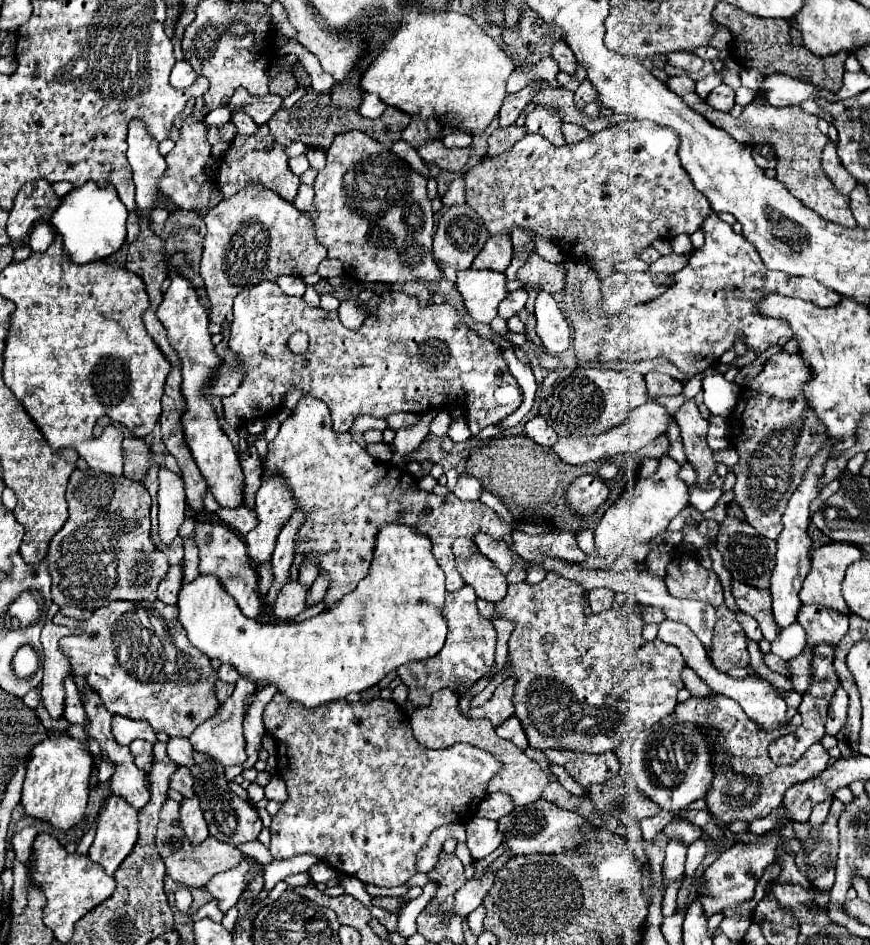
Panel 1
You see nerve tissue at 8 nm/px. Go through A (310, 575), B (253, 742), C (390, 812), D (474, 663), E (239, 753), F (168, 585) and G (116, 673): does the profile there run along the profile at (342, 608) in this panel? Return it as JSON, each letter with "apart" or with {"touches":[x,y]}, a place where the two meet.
{"A":"apart","B":{"touches":[272,684]},"C":{"touches":[307,706]},"D":{"touches":[444,639]},"E":{"touches":[250,678]},"F":{"touches":[177,594]},"G":{"touches":[188,637]}}

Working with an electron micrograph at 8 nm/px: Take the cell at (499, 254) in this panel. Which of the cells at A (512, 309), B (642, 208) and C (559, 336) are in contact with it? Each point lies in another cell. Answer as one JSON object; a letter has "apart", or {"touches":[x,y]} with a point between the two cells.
{"A":"apart","B":{"touches":[499,234]},"C":"apart"}

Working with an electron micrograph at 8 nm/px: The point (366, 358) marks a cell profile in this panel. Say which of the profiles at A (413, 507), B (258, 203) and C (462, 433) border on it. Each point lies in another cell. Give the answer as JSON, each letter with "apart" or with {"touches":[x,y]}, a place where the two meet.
{"A":{"touches":[328,412]},"B":{"touches":[250,286]},"C":{"touches":[467,425]}}

